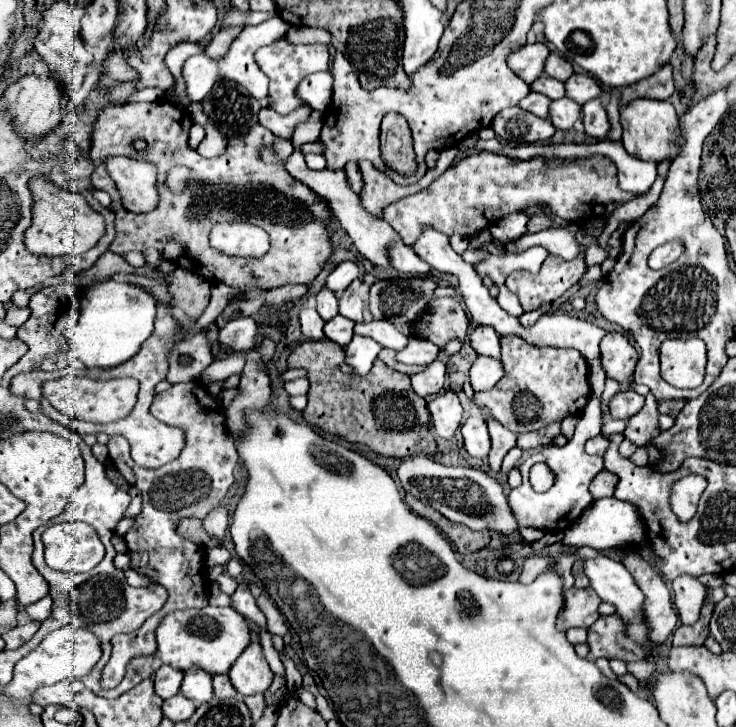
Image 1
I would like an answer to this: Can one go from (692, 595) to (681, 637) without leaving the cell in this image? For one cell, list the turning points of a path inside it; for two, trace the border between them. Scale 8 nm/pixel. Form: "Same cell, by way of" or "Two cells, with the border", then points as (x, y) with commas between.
Two cells, with the border (681, 625), (695, 624), (699, 620), (701, 609), (703, 608), (703, 605), (705, 604), (706, 600)

